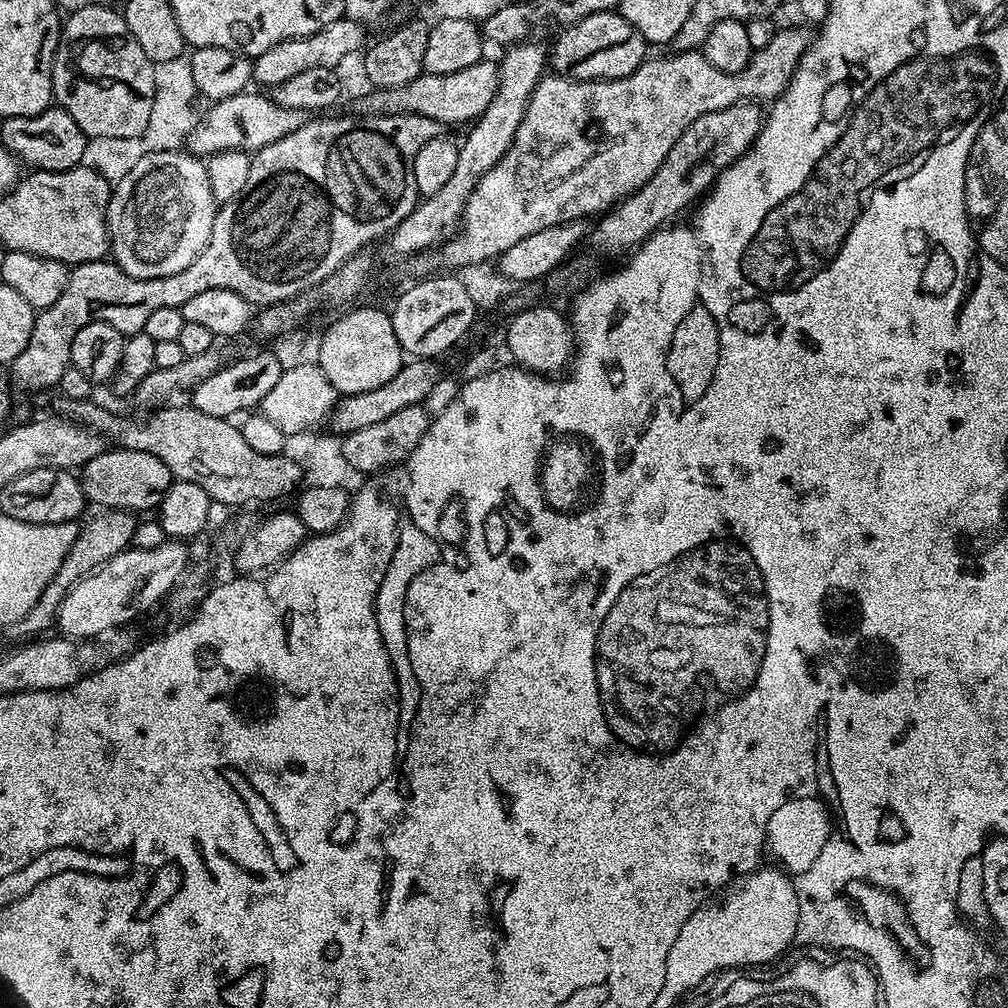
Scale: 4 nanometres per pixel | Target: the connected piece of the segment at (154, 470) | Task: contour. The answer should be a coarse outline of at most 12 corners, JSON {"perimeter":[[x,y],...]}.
{"perimeter":[[113,447],[79,473],[104,510],[159,509],[174,479],[166,462]]}

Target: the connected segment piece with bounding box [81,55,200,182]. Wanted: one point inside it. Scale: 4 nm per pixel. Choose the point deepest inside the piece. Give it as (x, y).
(173, 116)

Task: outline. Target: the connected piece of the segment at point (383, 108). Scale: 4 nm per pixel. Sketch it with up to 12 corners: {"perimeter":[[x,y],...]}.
{"perimeter":[[482,58],[454,74],[424,72],[406,86],[368,90],[365,116],[418,114],[471,125],[498,90]]}

